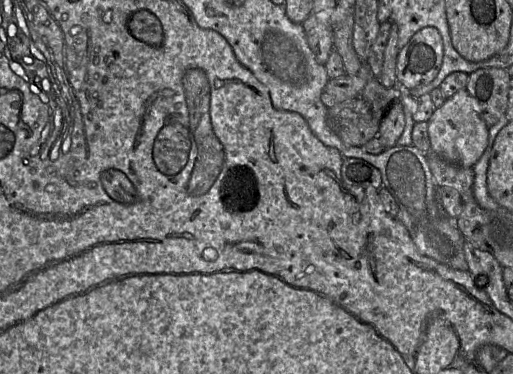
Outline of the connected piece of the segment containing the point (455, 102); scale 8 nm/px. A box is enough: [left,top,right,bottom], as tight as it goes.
[428,89,489,168]

